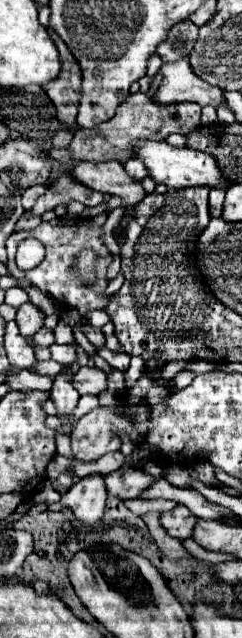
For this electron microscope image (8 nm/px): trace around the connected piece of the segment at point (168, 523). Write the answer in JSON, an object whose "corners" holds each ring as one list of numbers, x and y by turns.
{"corners":[[176,506,172,512,164,512,160,516,160,524,170,536,174,536,178,540,186,540,192,536,190,510,186,506]]}

